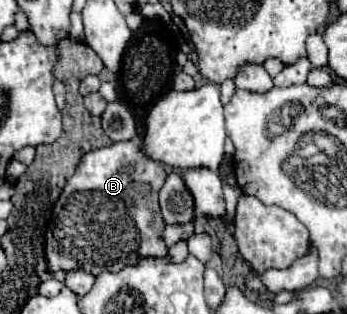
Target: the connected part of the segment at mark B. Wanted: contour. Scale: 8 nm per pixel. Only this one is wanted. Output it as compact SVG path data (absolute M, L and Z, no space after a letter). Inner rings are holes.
M116 142L108 148L86 152L74 172L74 176L64 186L52 214L54 214L54 230L52 226L46 232L46 262L48 272L56 274L58 270L74 272L74 270L86 270L92 276L98 276L102 272L118 272L124 266L136 266L140 258L164 258L168 254L168 248L164 244L162 232L164 232L164 218L158 206L158 192L166 182L166 170L158 164L146 158L142 154L140 144L130 142ZM132 224L136 224L138 240L132 242Z

